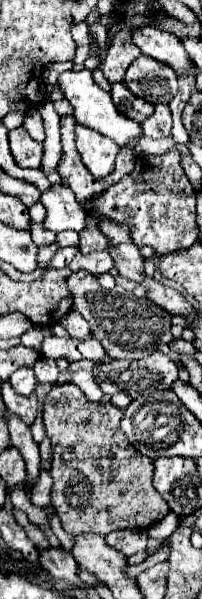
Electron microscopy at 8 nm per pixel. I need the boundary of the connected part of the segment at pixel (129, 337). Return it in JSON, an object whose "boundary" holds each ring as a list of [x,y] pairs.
{"boundary":[[[76,271],[68,277],[70,291],[74,293],[74,309],[90,323],[92,335],[102,343],[104,351],[110,359],[128,359],[138,361],[150,353],[156,353],[158,347],[170,345],[172,337],[172,323],[170,313],[148,299],[136,297],[132,291],[116,285],[112,291],[104,291],[90,273]]]}

